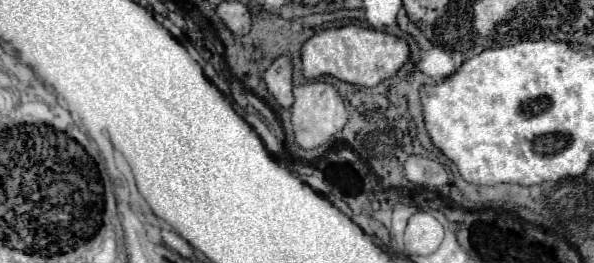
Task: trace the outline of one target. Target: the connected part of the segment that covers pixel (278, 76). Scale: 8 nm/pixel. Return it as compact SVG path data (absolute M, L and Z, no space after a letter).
M281 55L273 61L273 65L263 75L267 89L275 97L275 101L289 109L293 105L293 63L289 55Z

